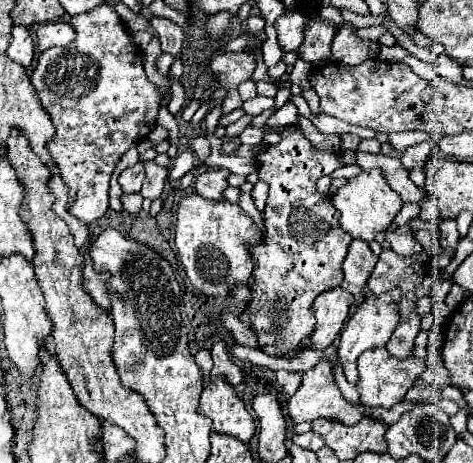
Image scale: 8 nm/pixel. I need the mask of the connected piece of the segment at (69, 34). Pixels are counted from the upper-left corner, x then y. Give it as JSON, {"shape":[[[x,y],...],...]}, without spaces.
{"shape":[[[53,21],[53,23],[39,25],[35,35],[37,35],[37,47],[45,51],[55,45],[69,45],[75,37],[75,31],[65,21]]]}

